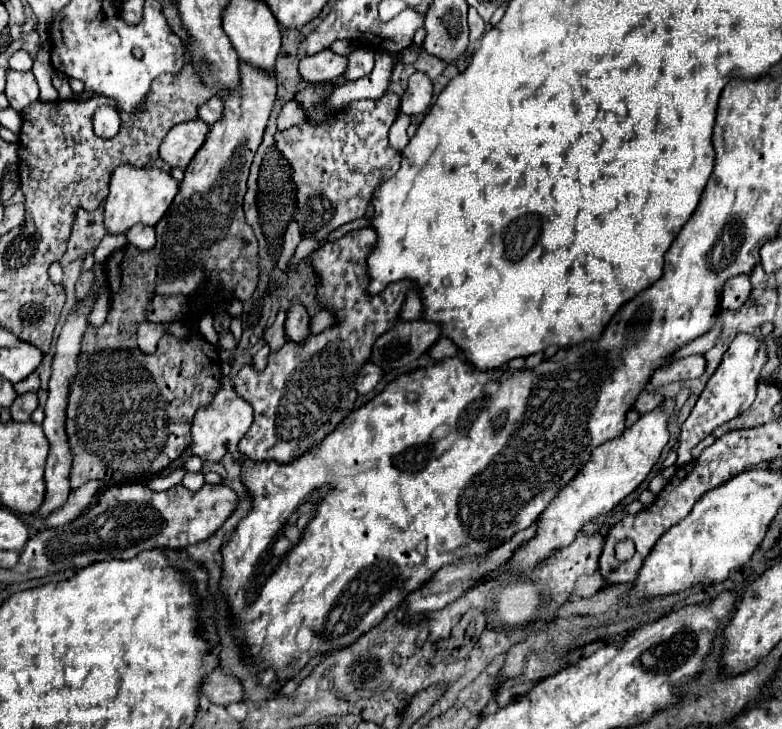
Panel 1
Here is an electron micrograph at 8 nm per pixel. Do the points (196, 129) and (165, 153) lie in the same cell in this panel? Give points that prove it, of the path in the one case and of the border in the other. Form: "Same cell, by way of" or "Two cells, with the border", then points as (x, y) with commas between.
Same cell, by way of (176, 135)

